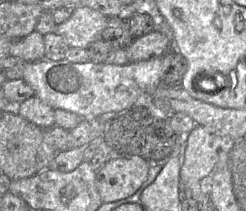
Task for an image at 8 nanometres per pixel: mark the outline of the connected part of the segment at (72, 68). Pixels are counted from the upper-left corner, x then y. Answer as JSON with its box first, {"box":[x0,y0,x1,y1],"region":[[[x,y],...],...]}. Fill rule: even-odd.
{"box":[22,50,171,118],"region":[[[171,50],[161,56],[124,65],[43,58],[26,62],[22,79],[32,87],[34,95],[52,109],[66,110],[82,118],[95,118],[106,113],[124,112],[146,98],[155,97],[154,91],[163,82],[170,63]]]}

